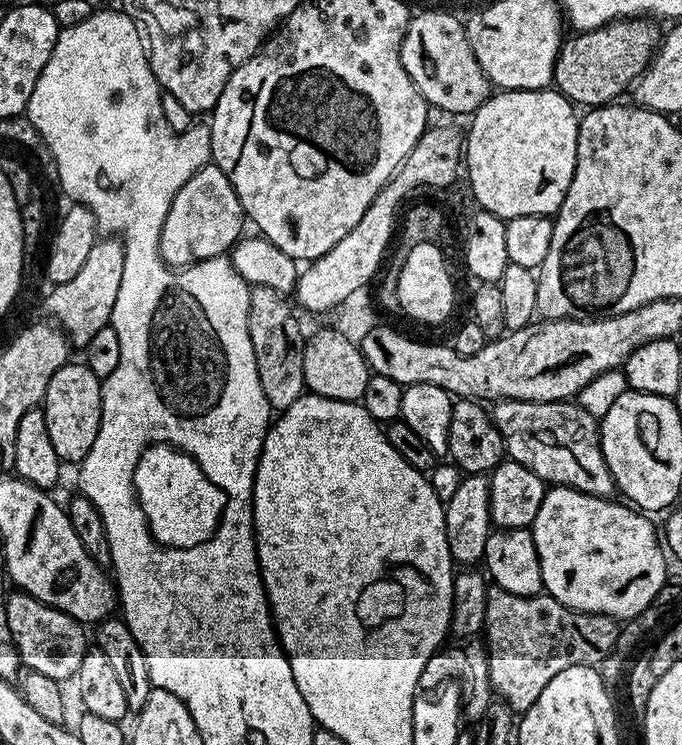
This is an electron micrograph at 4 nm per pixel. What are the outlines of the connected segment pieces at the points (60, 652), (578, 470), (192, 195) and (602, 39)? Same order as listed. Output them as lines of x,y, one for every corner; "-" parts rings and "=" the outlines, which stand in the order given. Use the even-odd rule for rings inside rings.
19,590
7,593
5,600
8,626
23,667
59,682
75,677
82,666
82,658
90,647
89,637
88,640
84,637
85,625
64,611
43,604
=
498,400
491,405
492,420
504,439
504,451
507,459
526,466
526,470
534,470
545,485
573,488
591,496
611,497
617,491
610,474
610,466
606,466
606,458
600,445
600,425
586,409
576,402
551,400
539,404
537,400
=
204,164
188,179
186,186
174,194
166,222
162,222
160,235
160,256
171,268
189,268
210,258
218,258
231,253
236,241
241,239
240,232
246,225
244,208
240,205
230,178
222,174
217,164
=
629,18
615,20
598,30
569,35
560,45
554,66
555,91
576,106
603,106
623,97
620,95
635,85
660,47
661,29
652,24
655,23
648,18

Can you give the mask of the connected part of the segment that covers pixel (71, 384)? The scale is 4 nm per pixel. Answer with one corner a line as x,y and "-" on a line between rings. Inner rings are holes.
83,362
64,364
50,378
50,386
46,386
42,401
46,431
50,433
54,454
58,454
65,465
83,462
86,454
90,454
90,446
94,446
94,438
98,438
101,391
102,381

